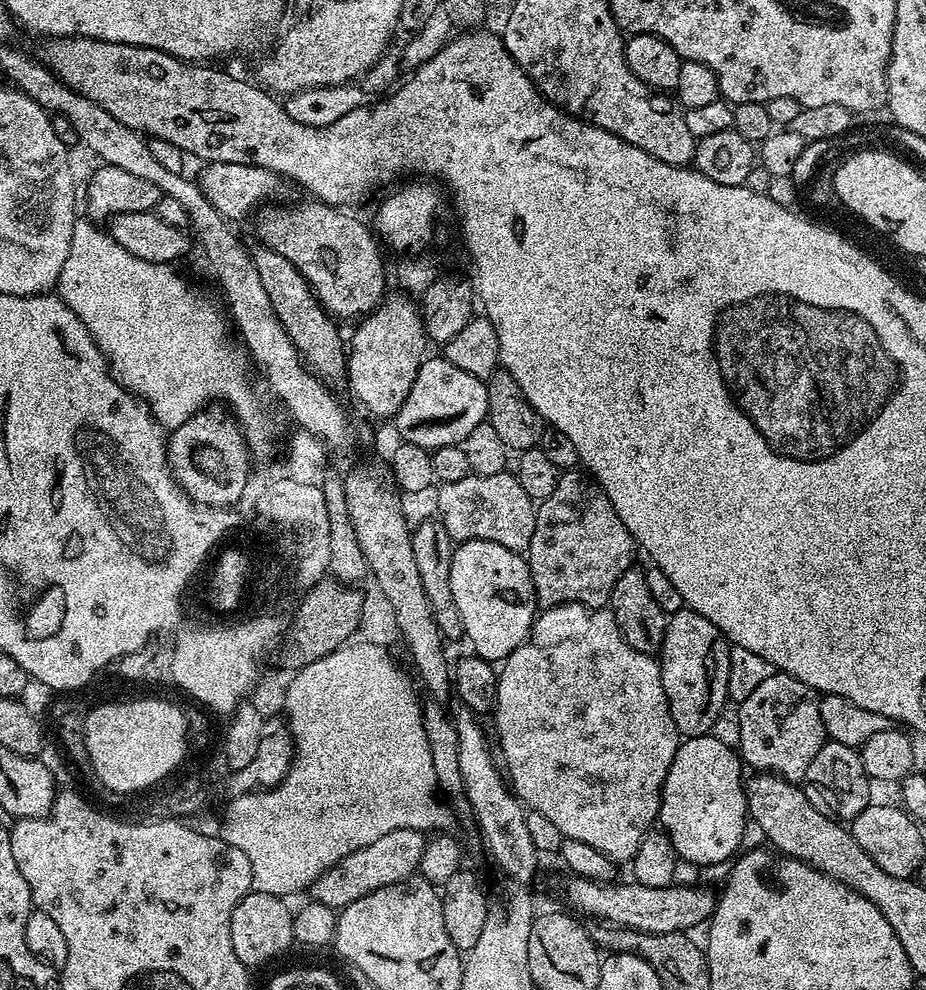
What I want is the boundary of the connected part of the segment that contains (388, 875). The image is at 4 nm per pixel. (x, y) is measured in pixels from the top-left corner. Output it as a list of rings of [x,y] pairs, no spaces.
[[[405,828],[390,830],[390,834],[377,838],[362,850],[354,850],[354,854],[346,854],[342,862],[334,862],[334,866],[327,868],[310,885],[311,899],[322,906],[339,910],[345,908],[350,902],[358,902],[358,898],[382,886],[390,886],[409,879],[420,867],[425,843],[425,833],[418,830]]]

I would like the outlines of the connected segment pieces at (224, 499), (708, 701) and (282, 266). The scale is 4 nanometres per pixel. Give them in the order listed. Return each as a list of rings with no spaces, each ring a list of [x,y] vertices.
[[[223,407],[200,409],[189,420],[182,422],[182,426],[171,429],[166,443],[168,463],[177,484],[197,505],[228,508],[236,506],[232,504],[243,498],[248,488],[250,449],[240,425]]]
[[[685,606],[679,612],[668,616],[668,625],[664,641],[658,653],[662,686],[666,690],[668,709],[674,718],[674,726],[679,730],[681,737],[706,736],[713,731],[716,719],[720,716],[724,704],[729,703],[728,679],[730,678],[730,645],[723,634],[714,626],[714,622],[706,619],[701,612],[694,612]]]
[[[261,242],[255,246],[251,253],[258,278],[270,298],[270,306],[274,306],[274,314],[278,314],[278,322],[282,322],[290,342],[294,342],[299,350],[300,358],[308,371],[324,382],[343,381],[346,376],[346,340],[345,337],[344,340],[340,337],[340,332],[336,329],[337,321],[320,304],[311,285],[298,272],[294,263]]]

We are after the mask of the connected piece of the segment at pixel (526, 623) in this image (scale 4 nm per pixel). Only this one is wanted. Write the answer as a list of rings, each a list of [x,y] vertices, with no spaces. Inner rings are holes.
[[[466,540],[453,547],[450,594],[454,598],[454,606],[458,606],[458,618],[462,618],[464,636],[472,643],[471,651],[484,660],[503,662],[523,640],[528,639],[532,621],[538,615],[536,591],[530,578],[527,559],[514,550],[506,550],[506,546],[498,546],[498,542]]]

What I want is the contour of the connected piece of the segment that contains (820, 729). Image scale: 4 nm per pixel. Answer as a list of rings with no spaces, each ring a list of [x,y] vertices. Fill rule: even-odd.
[[[776,670],[770,678],[766,678],[766,682],[761,682],[755,688],[750,698],[739,701],[738,708],[740,708],[738,755],[741,761],[747,767],[748,765],[752,767],[752,770],[772,771],[792,783],[803,781],[814,755],[818,754],[818,750],[826,743],[818,693],[789,672]]]

